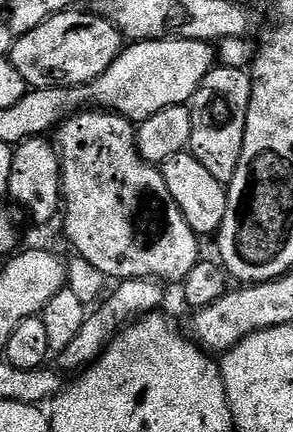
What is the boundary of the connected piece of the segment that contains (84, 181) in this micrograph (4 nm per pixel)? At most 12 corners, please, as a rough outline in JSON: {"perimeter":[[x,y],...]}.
{"perimeter":[[135,123],[57,127],[66,238],[107,280],[203,257]]}

